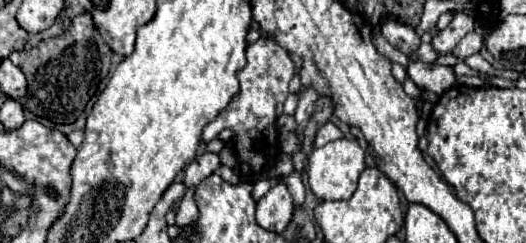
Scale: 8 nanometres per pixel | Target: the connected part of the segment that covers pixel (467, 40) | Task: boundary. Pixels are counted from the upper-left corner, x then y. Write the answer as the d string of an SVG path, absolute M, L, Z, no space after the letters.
M471 30L469 34L463 36L461 44L455 46L453 54L459 56L459 58L467 58L467 56L471 56L471 54L477 54L481 48L483 48L483 36L477 34L475 30Z

